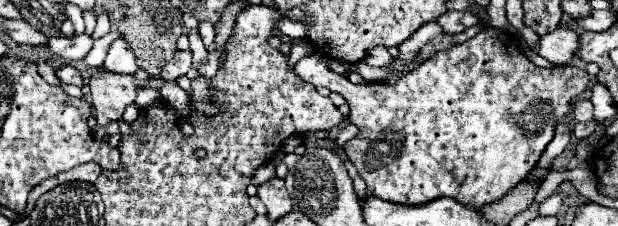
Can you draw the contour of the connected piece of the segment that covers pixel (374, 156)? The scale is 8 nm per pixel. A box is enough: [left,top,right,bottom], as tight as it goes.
[294,28,588,208]

